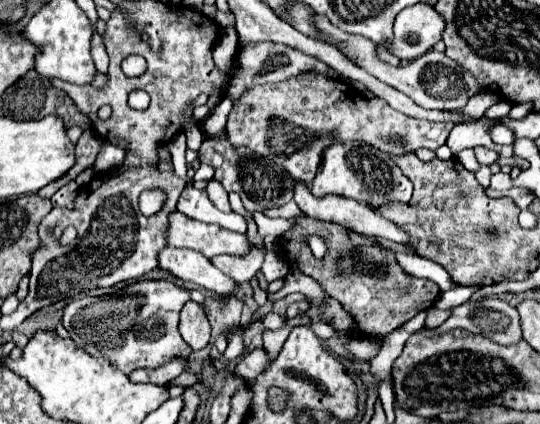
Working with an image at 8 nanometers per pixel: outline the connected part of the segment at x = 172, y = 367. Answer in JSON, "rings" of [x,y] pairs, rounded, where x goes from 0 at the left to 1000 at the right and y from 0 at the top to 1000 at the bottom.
{"rings":[[[320,844],[313,858],[298,858],[294,868],[250,873],[239,892],[243,892],[243,901],[280,901],[280,906],[302,910],[302,906],[313,906],[320,892],[328,892],[343,873],[343,863],[346,863],[346,849]]]}

